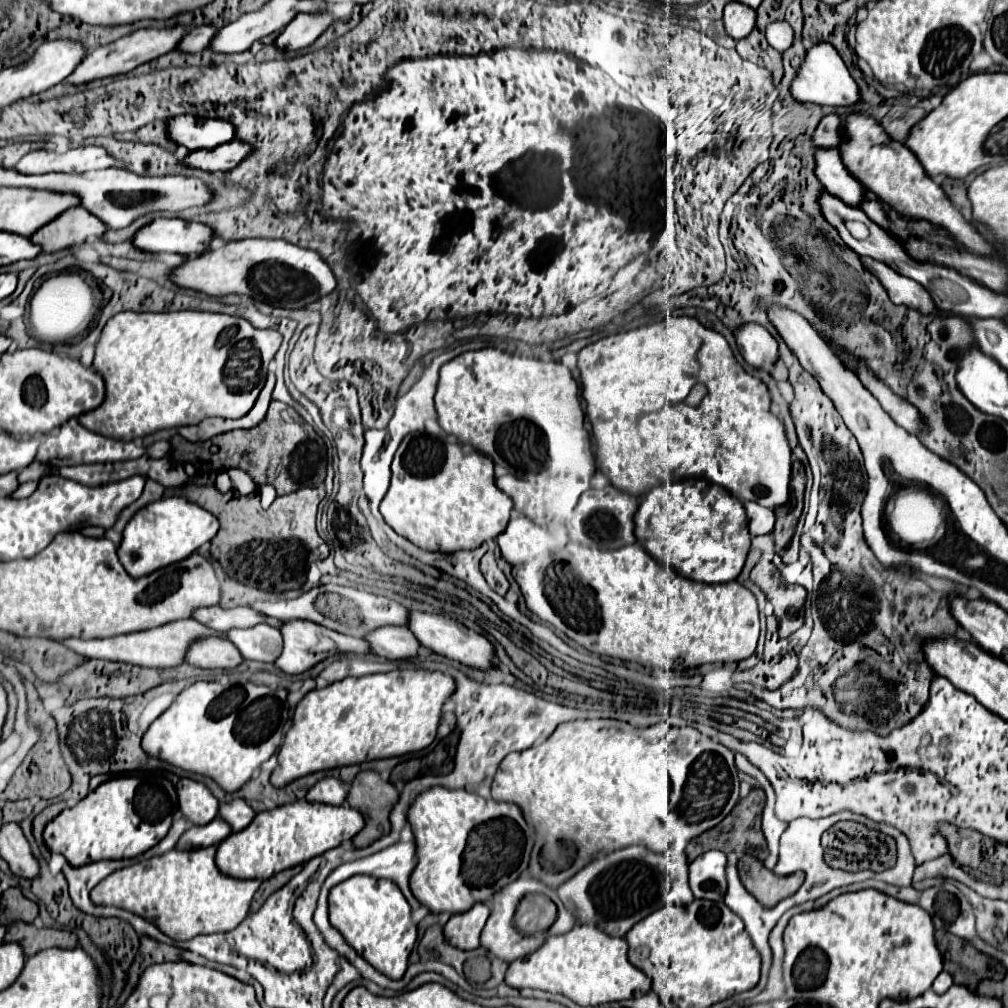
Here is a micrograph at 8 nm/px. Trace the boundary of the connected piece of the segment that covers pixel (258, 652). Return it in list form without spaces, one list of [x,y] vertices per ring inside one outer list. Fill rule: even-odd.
[[[257,624],[253,628],[231,628],[227,638],[237,646],[245,660],[273,662],[283,650],[283,638],[277,628]]]

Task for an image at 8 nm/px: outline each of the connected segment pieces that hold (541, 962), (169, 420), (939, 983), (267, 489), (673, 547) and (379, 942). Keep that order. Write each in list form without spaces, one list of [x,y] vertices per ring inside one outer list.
[[[579,924],[565,934],[549,936],[533,954],[511,962],[505,982],[513,988],[537,988],[563,994],[581,1006],[599,1006],[647,994],[653,980],[627,960],[627,948],[625,938],[613,938],[597,926]]]
[[[121,312],[103,328],[97,342],[93,370],[105,380],[105,402],[79,416],[79,422],[93,432],[109,438],[135,440],[163,428],[199,424],[205,418],[241,418],[245,416],[261,388],[265,386],[267,366],[279,350],[281,334],[273,328],[255,328],[249,320],[215,312]]]
[[[941,972],[941,974],[935,978],[935,982],[933,982],[931,988],[933,988],[937,994],[941,994],[941,992],[947,992],[951,986],[953,986],[953,976],[947,974],[947,972]]]
[[[265,484],[265,486],[259,488],[259,496],[261,496],[261,506],[269,508],[271,502],[277,498],[277,492],[275,492],[275,488],[271,484]]]
[[[701,478],[661,484],[647,492],[635,514],[635,536],[653,558],[705,584],[735,580],[751,542],[743,502],[723,486]]]
[[[353,876],[341,884],[337,884],[329,894],[329,920],[331,924],[345,936],[345,940],[363,956],[367,962],[381,972],[385,972],[389,978],[399,980],[409,964],[409,954],[417,940],[417,926],[411,920],[411,906],[407,904],[405,896],[401,894],[399,886],[391,880],[373,878],[373,876]]]

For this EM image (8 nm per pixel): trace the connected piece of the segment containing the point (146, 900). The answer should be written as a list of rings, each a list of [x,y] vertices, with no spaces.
[[[217,846],[197,850],[169,850],[161,856],[135,862],[103,878],[91,898],[103,906],[121,906],[153,922],[175,940],[191,940],[201,934],[229,932],[247,918],[251,900],[261,880],[237,880],[223,874],[215,864]]]

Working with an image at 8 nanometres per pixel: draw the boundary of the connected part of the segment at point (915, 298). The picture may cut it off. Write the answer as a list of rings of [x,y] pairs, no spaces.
[[[863,258],[863,262],[869,270],[873,270],[881,278],[881,282],[885,282],[885,288],[889,290],[889,296],[893,298],[893,302],[915,306],[923,314],[937,312],[937,308],[933,306],[933,300],[929,298],[929,292],[921,284],[897,274],[895,270],[891,270],[889,266],[885,266],[873,258]]]

